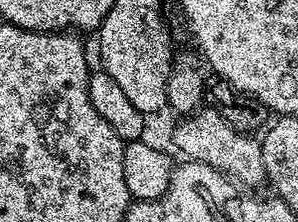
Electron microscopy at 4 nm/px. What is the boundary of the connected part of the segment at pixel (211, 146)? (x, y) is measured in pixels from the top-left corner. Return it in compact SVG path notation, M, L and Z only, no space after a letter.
M199 108L177 123L174 150L182 153L183 159L216 168L243 188L258 188L254 186L266 182L261 141L249 134L236 132L236 128L232 128L232 124L228 124L228 120L224 120L224 116L213 108Z

